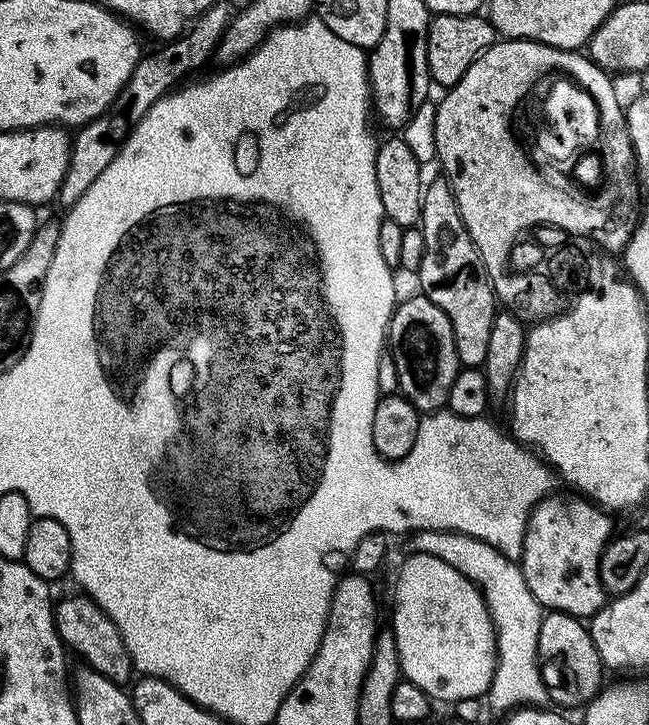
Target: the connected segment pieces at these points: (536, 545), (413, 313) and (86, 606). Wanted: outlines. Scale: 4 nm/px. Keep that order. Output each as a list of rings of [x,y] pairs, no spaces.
[[[556,495],[545,496],[533,508],[524,531],[524,549],[518,563],[524,572],[526,586],[530,586],[530,594],[534,594],[541,609],[565,612],[579,618],[591,618],[606,602],[606,593],[600,581],[600,559],[604,547],[614,536],[611,520],[613,517],[599,504],[593,503],[583,495]]]
[[[415,295],[409,300],[401,299],[393,310],[386,348],[397,367],[399,395],[405,396],[421,414],[431,414],[447,405],[454,378],[460,373],[462,365],[454,346],[450,318],[446,318],[446,314],[442,314],[442,310],[434,306],[428,296]]]
[[[79,595],[68,596],[61,604],[59,601],[55,605],[56,629],[60,639],[71,651],[73,648],[84,659],[81,661],[85,665],[98,670],[110,682],[121,686],[127,685],[134,676],[132,655],[130,650],[126,650],[126,642],[122,642],[122,634],[118,626],[95,604],[91,596]]]

